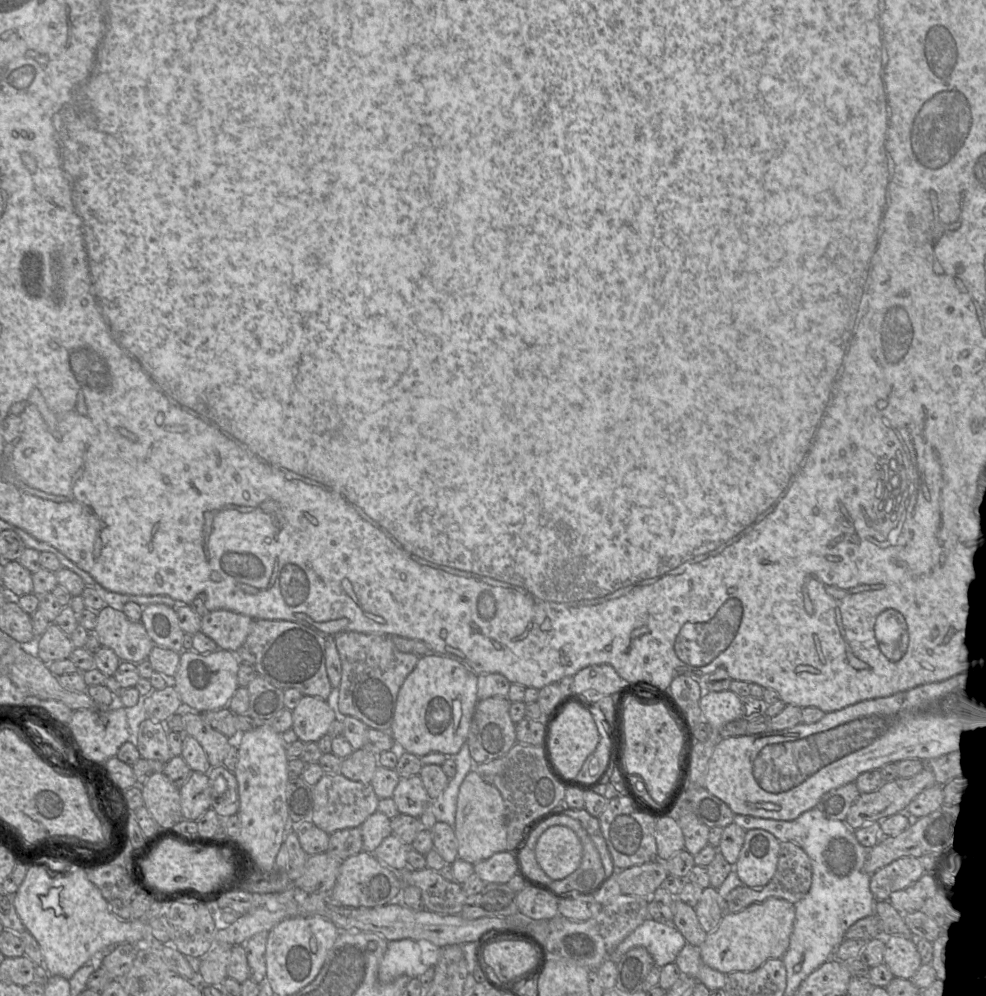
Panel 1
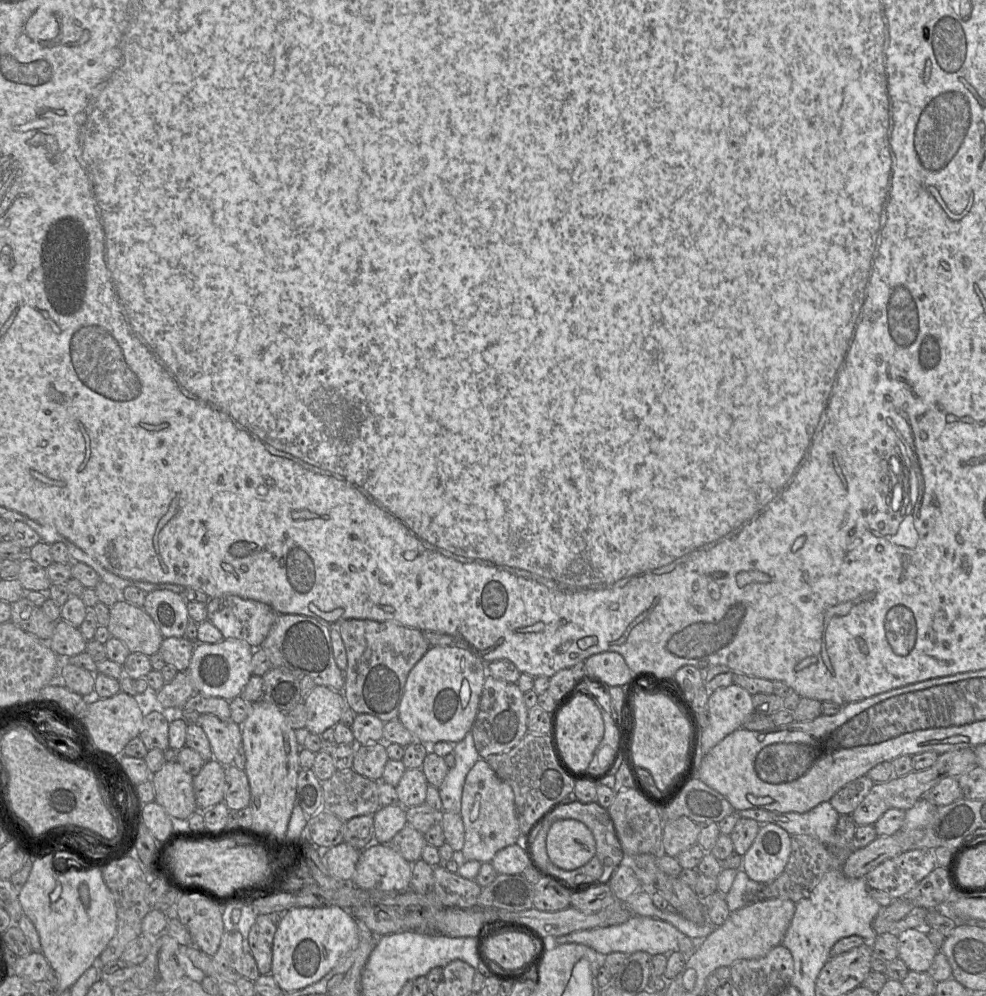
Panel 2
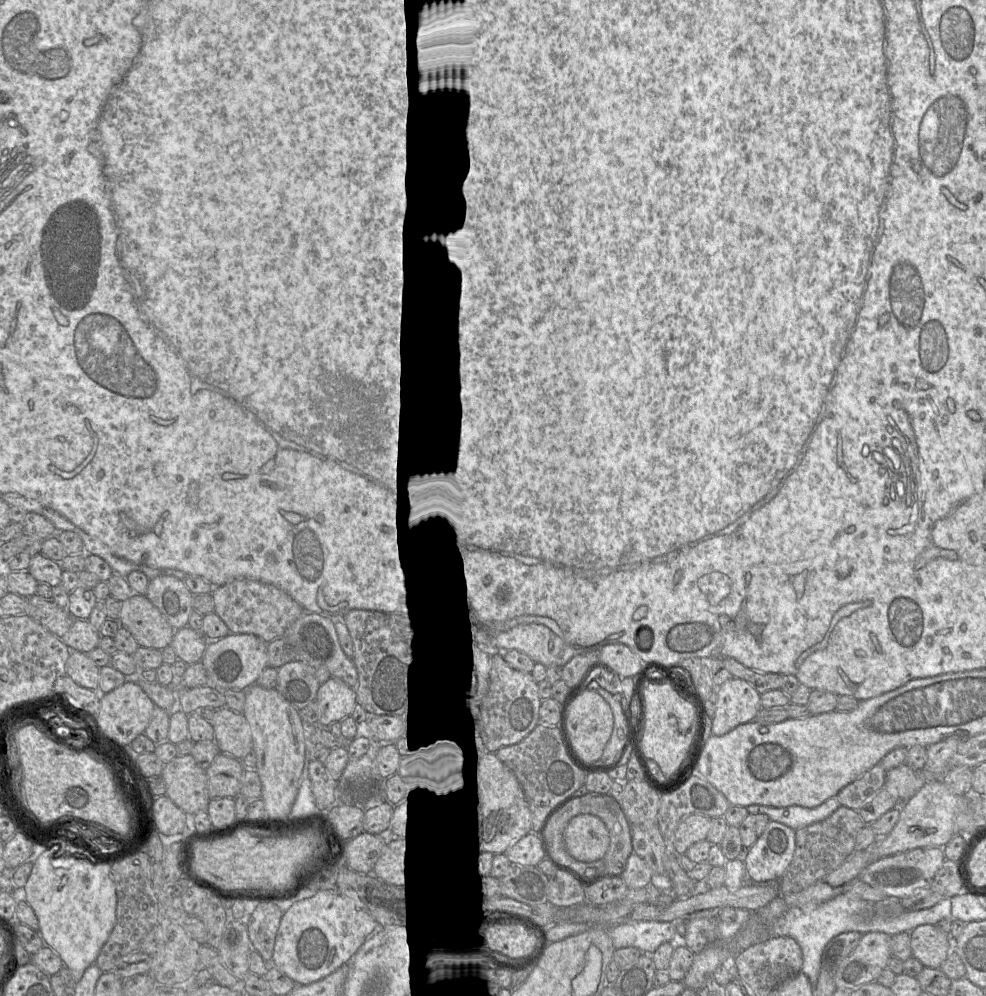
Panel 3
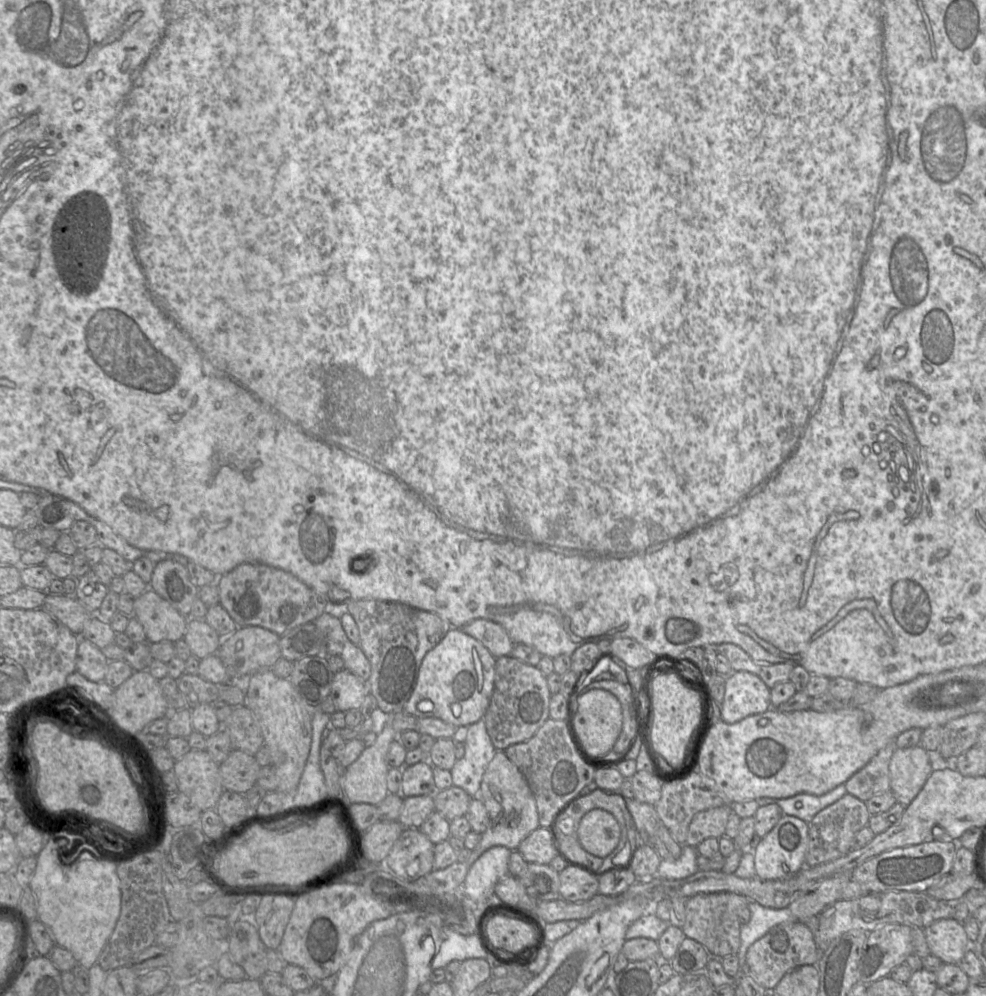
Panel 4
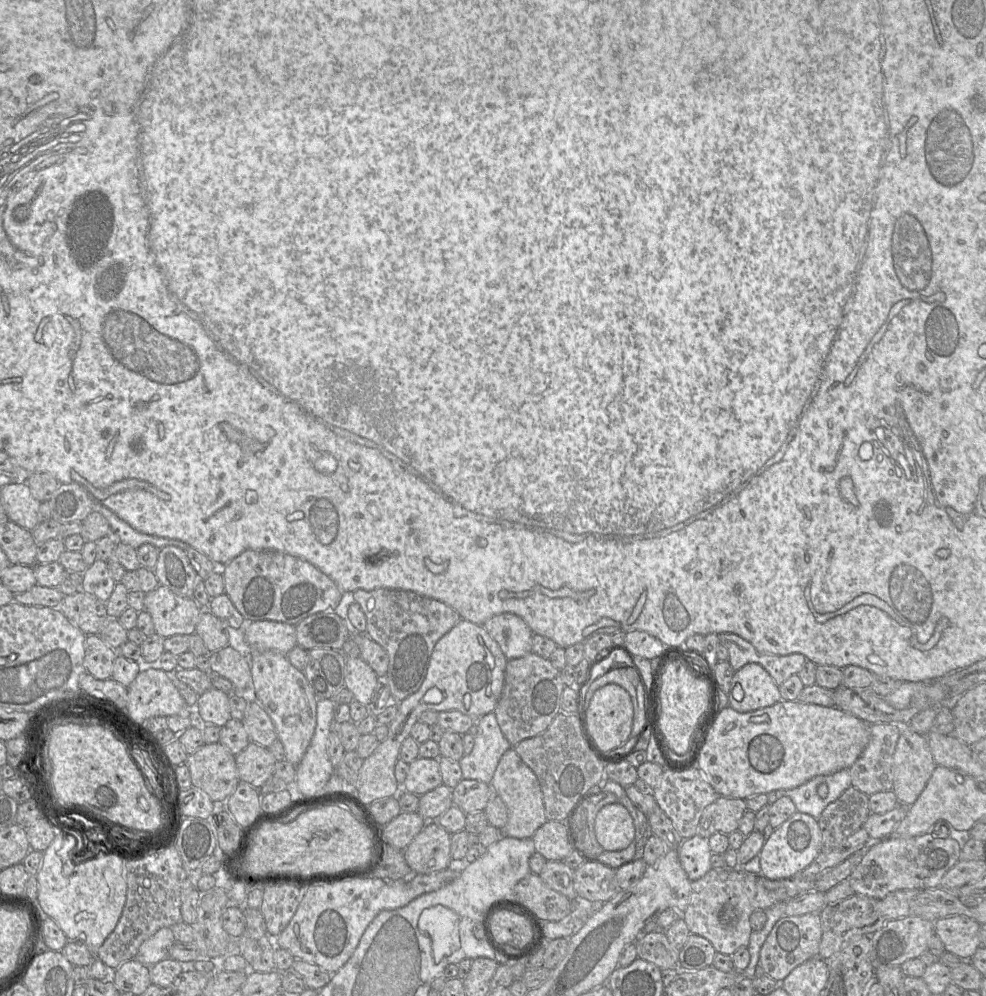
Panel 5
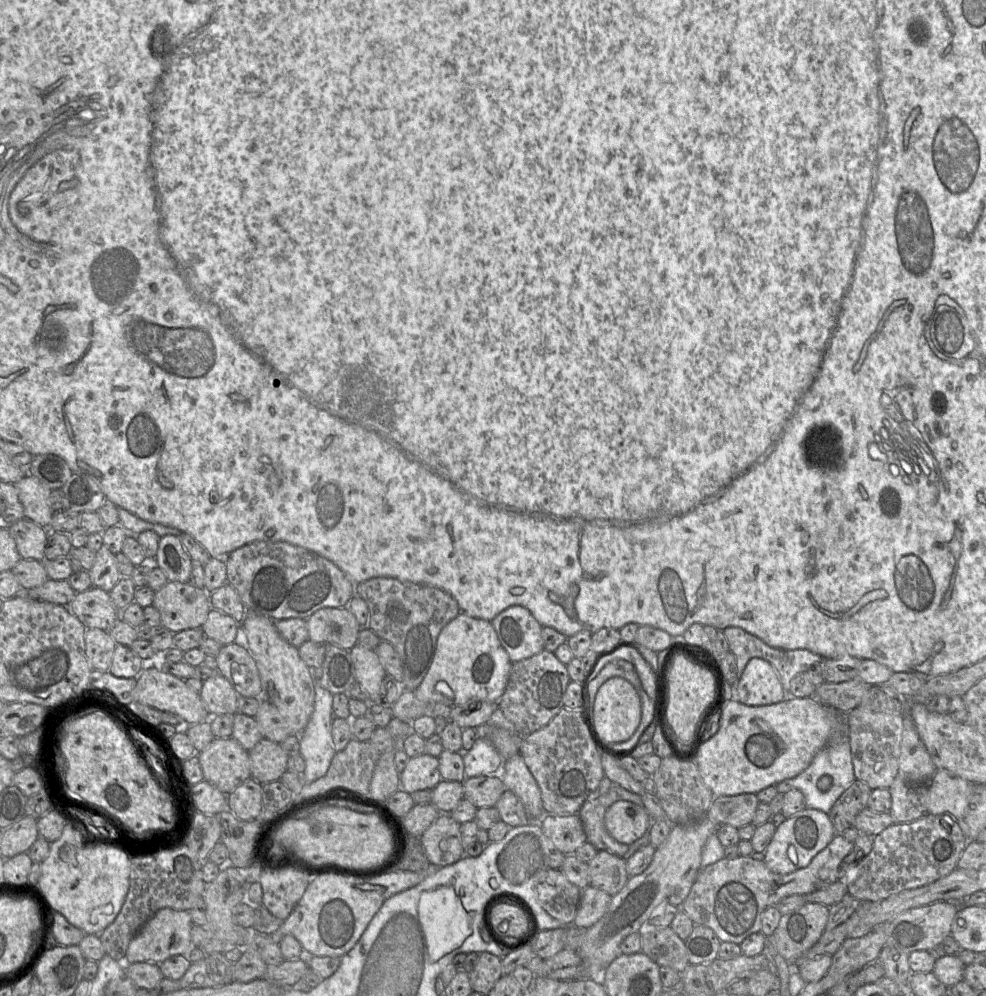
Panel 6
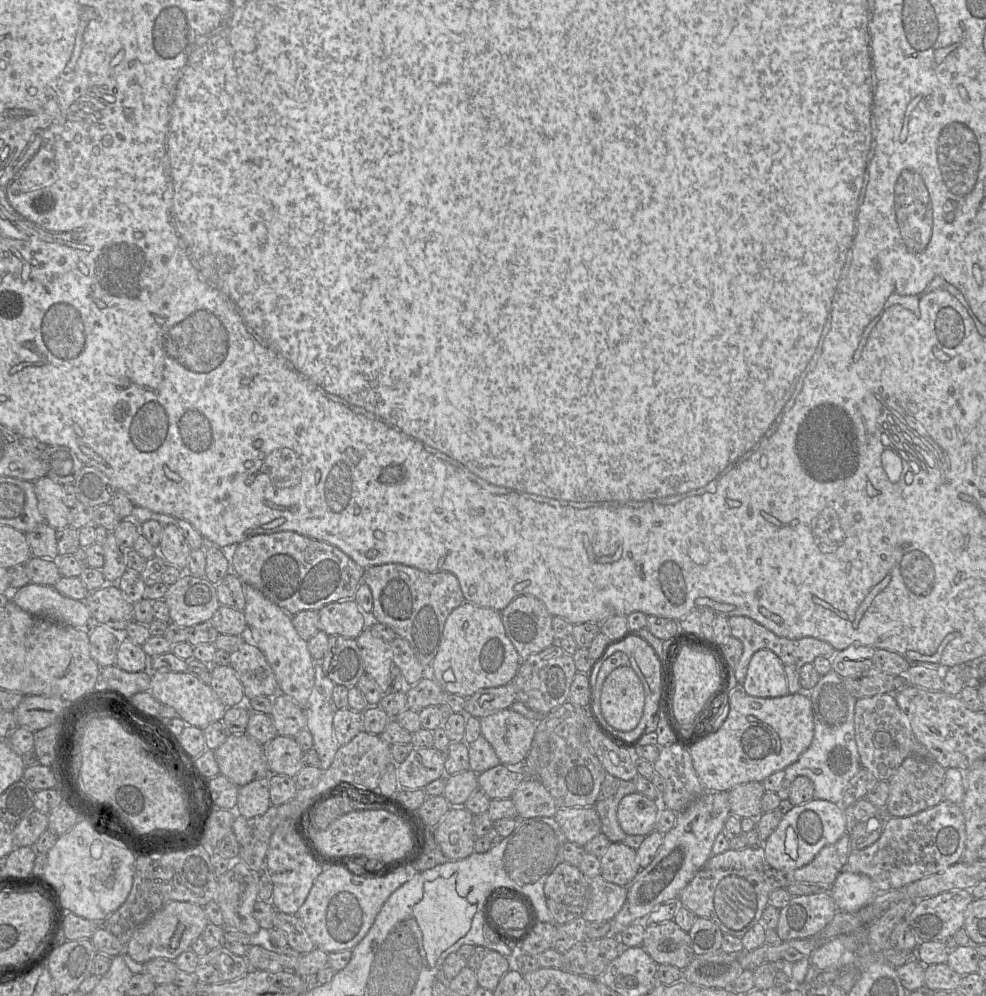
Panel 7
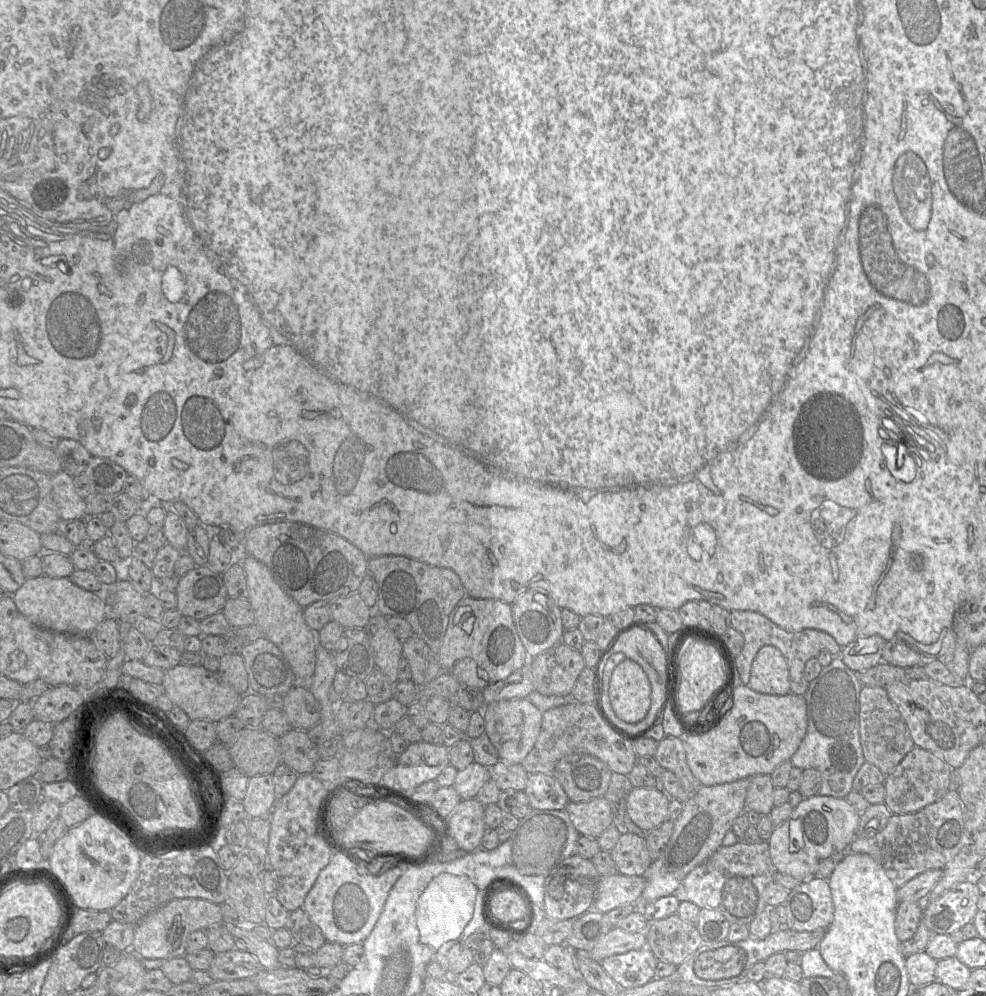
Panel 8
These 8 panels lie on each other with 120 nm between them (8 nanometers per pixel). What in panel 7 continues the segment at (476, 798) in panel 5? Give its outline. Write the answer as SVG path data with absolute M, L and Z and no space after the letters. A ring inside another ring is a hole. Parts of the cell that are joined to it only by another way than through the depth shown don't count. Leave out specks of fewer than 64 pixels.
M502 763L478 775L479 789L491 800L510 798L521 781L521 769Z

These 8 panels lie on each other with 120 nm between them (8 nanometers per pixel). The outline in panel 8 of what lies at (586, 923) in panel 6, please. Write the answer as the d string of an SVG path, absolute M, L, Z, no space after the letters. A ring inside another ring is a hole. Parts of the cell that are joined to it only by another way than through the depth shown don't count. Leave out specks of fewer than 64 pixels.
M616 873L602 876L592 909L607 913L612 909L640 900L645 887L643 876L629 876Z

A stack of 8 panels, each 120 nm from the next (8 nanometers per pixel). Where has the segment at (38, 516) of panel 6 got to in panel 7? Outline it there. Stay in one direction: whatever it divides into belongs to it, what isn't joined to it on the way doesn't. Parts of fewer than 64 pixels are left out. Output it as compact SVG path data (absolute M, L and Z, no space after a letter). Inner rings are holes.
M43 476L34 481L34 487L44 522L56 530L67 527L71 509L66 505L63 485Z

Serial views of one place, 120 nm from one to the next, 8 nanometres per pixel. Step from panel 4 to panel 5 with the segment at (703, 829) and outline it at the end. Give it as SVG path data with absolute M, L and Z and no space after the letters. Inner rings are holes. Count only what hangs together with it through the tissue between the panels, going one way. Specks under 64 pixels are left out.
M718 797L704 809L697 826L697 835L704 838L715 833L729 835L738 830L739 822L746 811L746 800Z

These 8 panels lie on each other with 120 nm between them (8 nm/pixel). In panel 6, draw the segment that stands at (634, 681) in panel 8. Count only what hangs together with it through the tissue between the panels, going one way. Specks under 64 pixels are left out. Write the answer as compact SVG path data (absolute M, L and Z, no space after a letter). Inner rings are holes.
M612 677L599 688L593 713L593 727L607 746L628 740L641 719L641 700L635 687L622 677Z

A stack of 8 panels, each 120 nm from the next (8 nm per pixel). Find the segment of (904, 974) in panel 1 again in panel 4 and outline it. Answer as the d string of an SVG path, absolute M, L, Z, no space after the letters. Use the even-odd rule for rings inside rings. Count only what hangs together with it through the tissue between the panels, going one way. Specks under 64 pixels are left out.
M939 919L924 928L930 953L944 964L957 964L970 949L963 923L953 919Z

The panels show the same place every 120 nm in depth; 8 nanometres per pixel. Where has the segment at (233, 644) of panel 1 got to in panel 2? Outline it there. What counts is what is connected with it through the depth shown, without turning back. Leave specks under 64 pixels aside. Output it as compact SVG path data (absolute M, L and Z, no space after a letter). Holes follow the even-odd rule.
M236 595L210 598L207 614L224 639L243 640L253 648L262 644L281 615L267 604Z

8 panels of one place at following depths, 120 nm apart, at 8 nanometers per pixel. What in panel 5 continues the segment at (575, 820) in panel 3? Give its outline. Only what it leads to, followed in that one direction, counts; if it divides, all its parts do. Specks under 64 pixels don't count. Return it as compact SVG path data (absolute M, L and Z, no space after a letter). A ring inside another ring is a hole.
M612 803L597 813L594 833L603 851L619 851L633 842L636 831L633 818L626 807Z

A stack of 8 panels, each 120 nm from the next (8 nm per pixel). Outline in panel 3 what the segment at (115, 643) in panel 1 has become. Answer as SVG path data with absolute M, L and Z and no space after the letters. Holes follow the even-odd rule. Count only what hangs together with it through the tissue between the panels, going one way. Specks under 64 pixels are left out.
M133 595L127 600L122 601L122 608L118 620L121 627L127 629L133 635L140 647L162 650L171 644L175 633L175 629L167 622L146 595Z

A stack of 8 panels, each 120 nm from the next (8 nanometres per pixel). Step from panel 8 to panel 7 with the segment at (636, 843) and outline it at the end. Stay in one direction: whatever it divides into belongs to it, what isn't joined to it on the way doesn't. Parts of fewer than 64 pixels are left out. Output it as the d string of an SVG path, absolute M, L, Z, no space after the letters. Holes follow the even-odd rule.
M611 843L600 861L601 876L624 887L628 887L641 870L636 850L624 843Z

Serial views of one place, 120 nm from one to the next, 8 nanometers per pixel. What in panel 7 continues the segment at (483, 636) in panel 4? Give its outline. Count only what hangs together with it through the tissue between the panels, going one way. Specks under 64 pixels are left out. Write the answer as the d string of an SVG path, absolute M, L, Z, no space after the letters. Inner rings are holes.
M532 595L518 596L501 611L501 618L521 660L555 643L553 616L544 603Z

